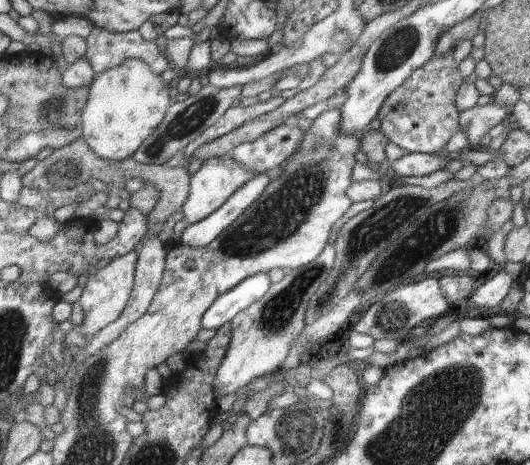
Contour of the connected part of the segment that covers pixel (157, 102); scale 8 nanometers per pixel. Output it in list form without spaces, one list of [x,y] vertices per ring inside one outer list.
[[[125,59],[117,66],[95,74],[81,115],[82,141],[105,160],[130,158],[142,141],[154,132],[172,104],[168,86],[143,61]]]

